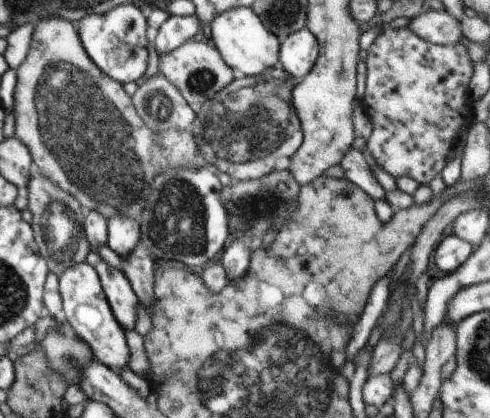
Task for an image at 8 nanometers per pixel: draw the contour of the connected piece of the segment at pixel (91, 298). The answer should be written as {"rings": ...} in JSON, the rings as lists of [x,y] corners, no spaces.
{"rings":[[[86,261],[74,263],[58,278],[62,297],[61,318],[68,322],[77,337],[91,346],[97,361],[111,369],[129,369],[127,363],[131,353],[125,332],[111,311],[97,270]]]}

